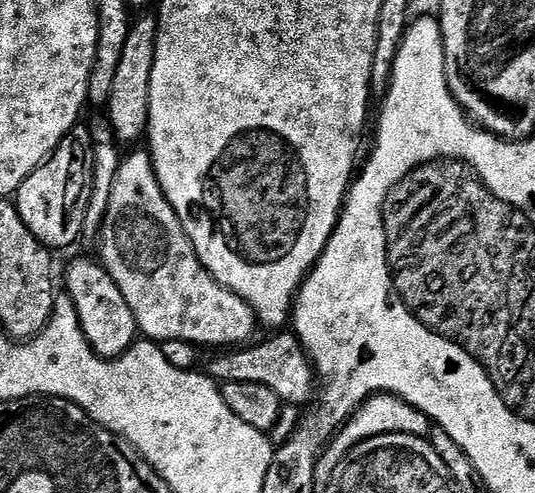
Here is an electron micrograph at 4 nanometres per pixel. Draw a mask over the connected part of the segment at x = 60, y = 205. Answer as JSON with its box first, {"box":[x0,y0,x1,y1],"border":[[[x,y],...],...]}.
{"box":[17,125,93,249],"border":[[[76,125],[57,145],[47,162],[42,163],[17,192],[17,206],[25,225],[49,249],[67,247],[80,242],[87,212],[87,196],[91,193],[93,149],[91,133],[86,126]]]}

